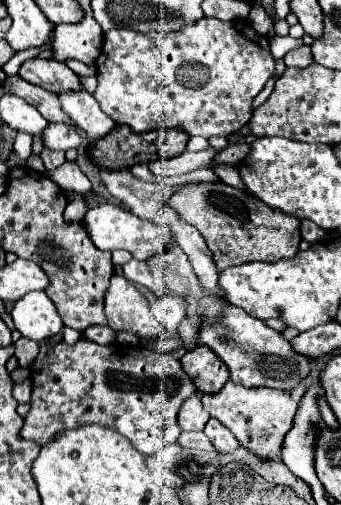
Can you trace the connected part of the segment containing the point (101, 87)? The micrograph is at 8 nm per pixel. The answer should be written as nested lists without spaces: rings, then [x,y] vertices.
[[[202,17],[184,25],[178,33],[134,33],[132,29],[112,29],[104,35],[102,55],[96,61],[98,87],[94,99],[100,109],[120,125],[128,125],[136,133],[152,129],[184,129],[188,135],[228,137],[240,131],[252,117],[254,97],[264,85],[276,77],[270,39],[252,31],[248,21],[220,21]]]

